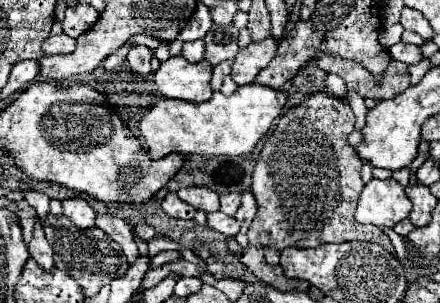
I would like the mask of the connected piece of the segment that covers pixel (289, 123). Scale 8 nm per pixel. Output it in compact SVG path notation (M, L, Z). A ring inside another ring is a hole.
M326 92L308 94L300 106L290 108L280 118L276 130L264 142L264 148L260 152L252 176L252 192L258 202L258 212L248 232L250 246L262 246L262 248L272 246L284 250L288 246L316 248L328 242L364 240L364 242L380 244L388 252L396 254L390 238L378 226L358 224L354 220L354 208L364 188L364 182L360 178L360 158L348 144L348 134L354 130L354 124L356 124L356 116L350 104L344 98L336 98Z

